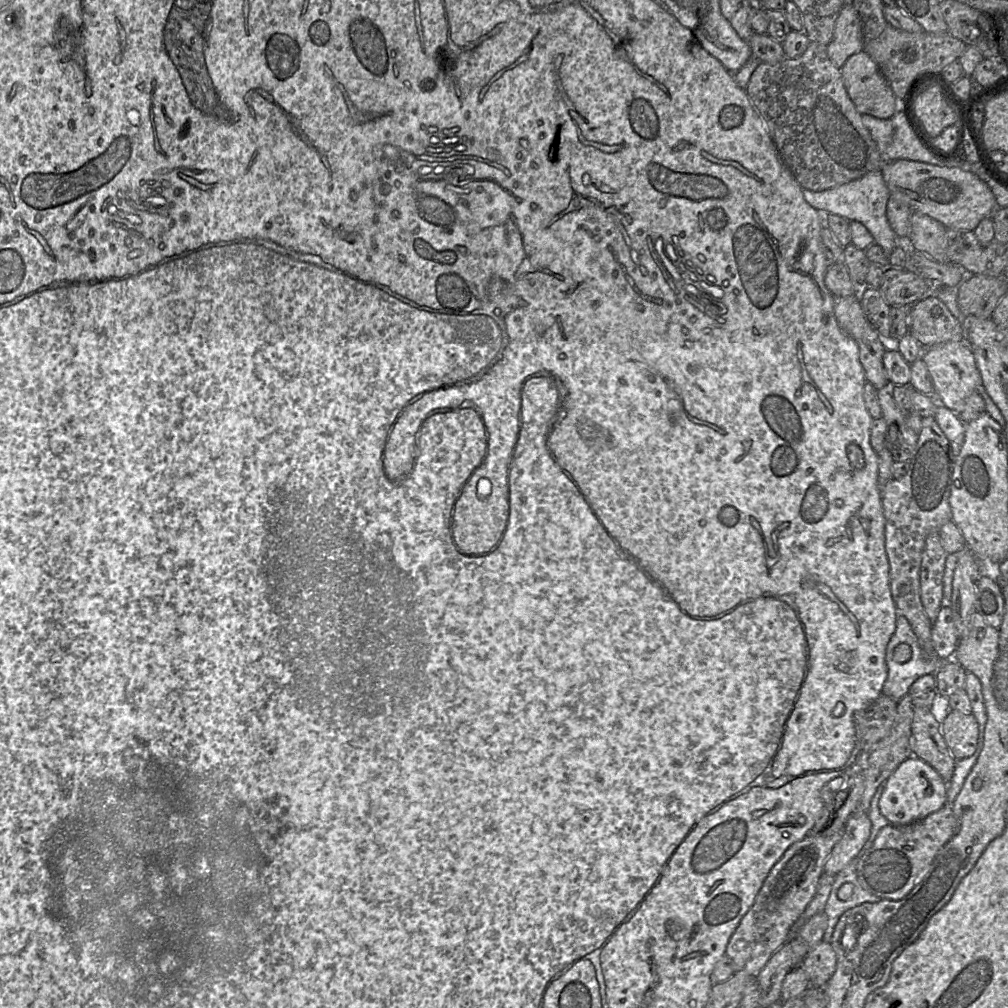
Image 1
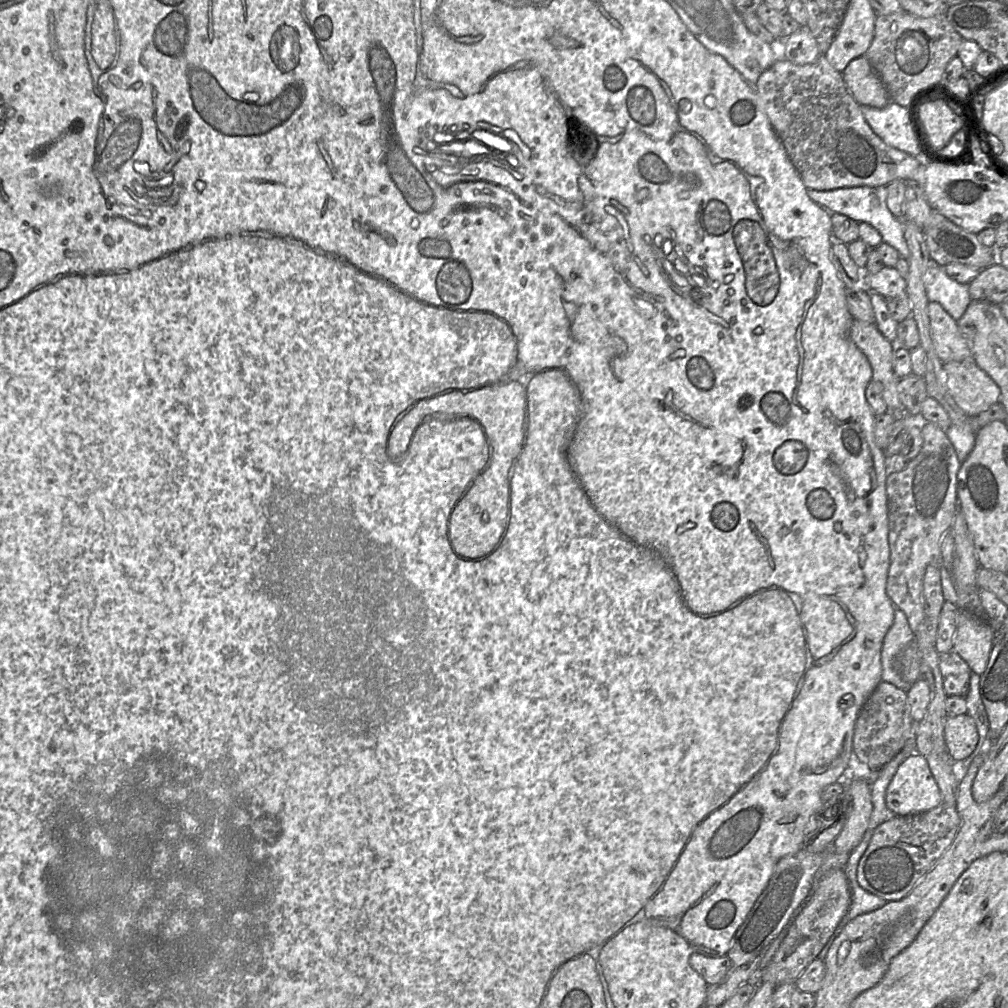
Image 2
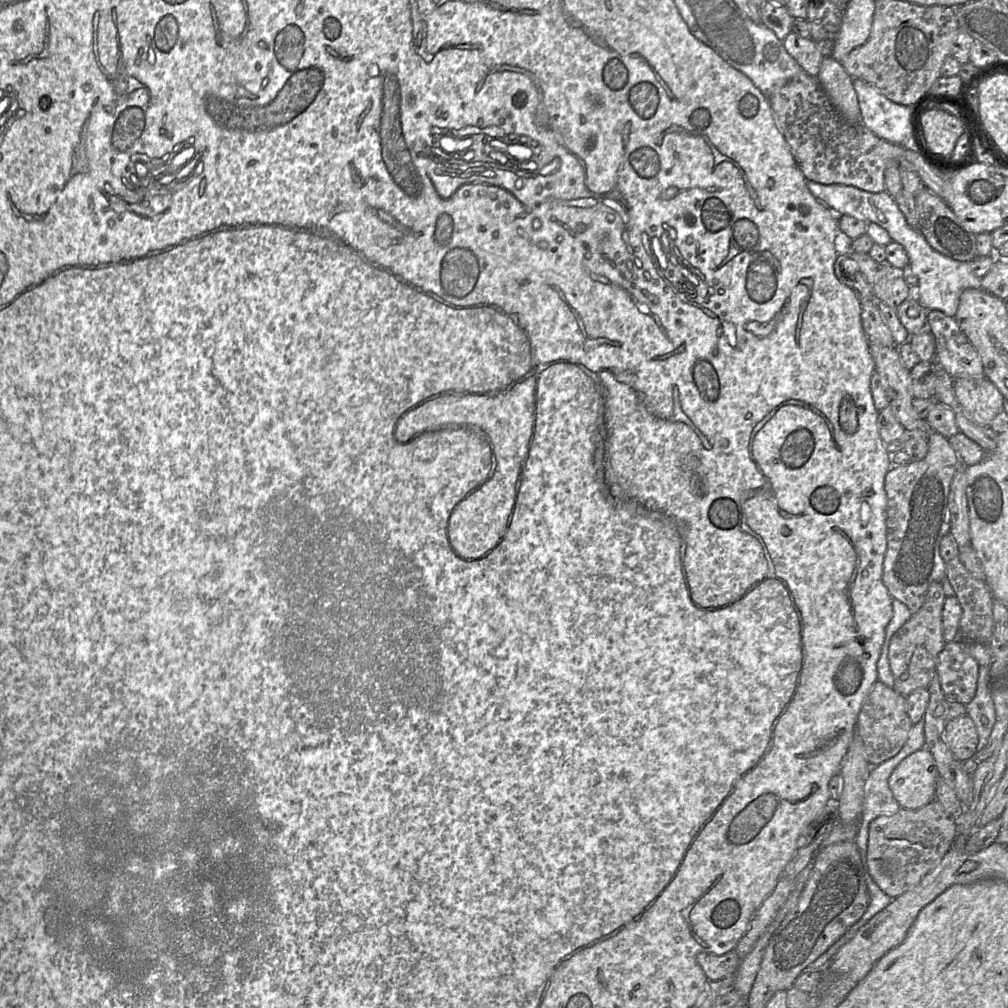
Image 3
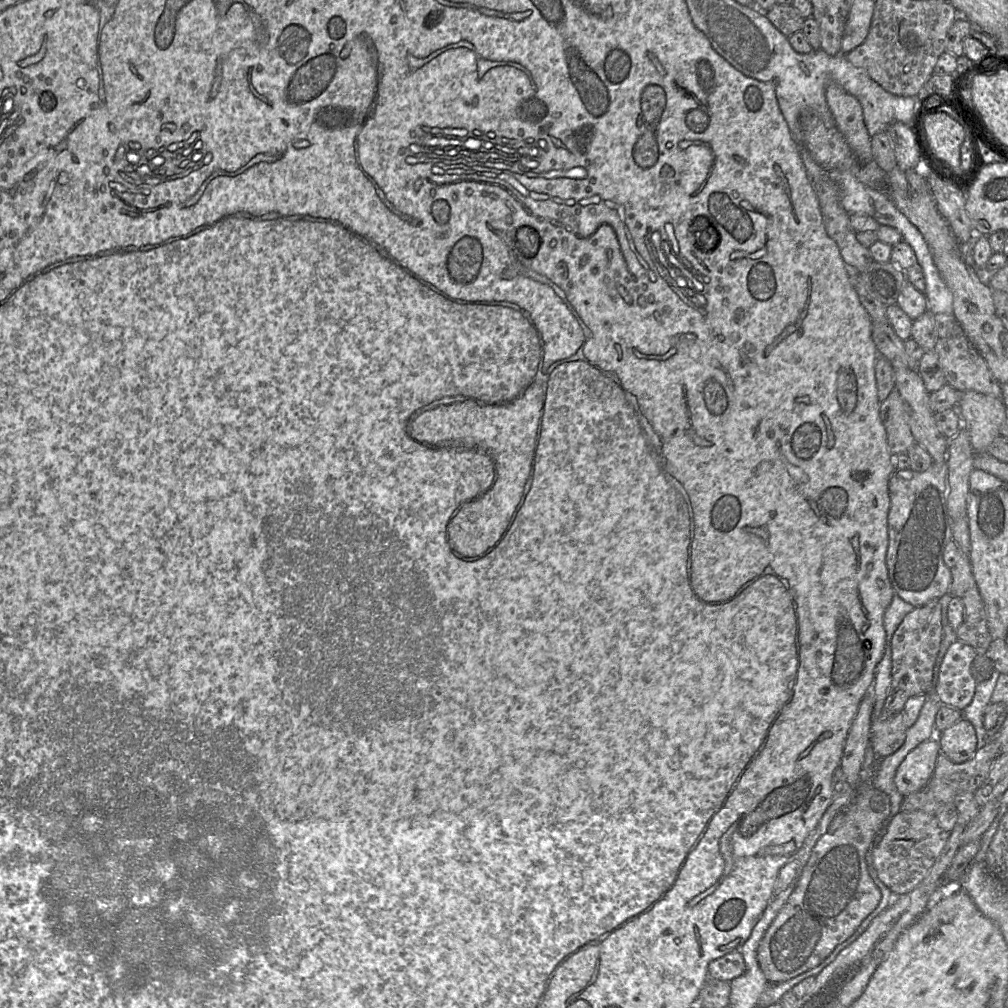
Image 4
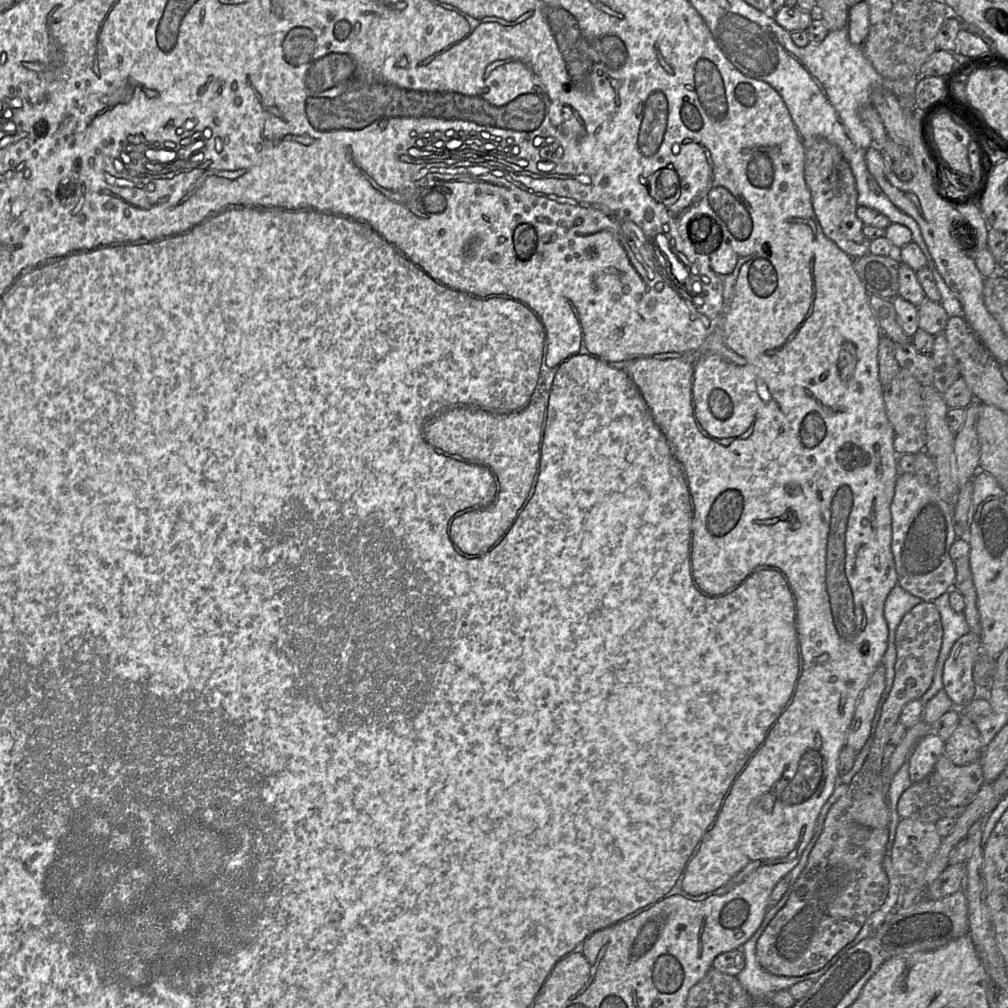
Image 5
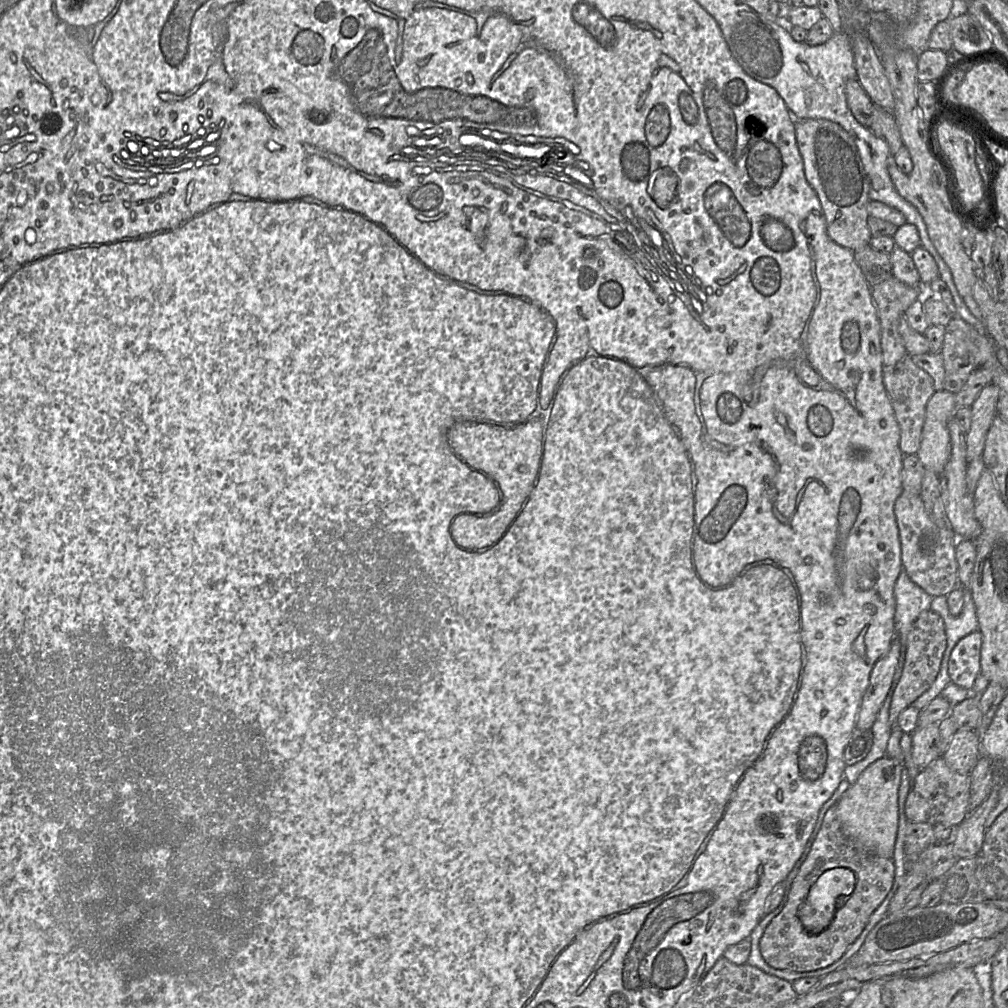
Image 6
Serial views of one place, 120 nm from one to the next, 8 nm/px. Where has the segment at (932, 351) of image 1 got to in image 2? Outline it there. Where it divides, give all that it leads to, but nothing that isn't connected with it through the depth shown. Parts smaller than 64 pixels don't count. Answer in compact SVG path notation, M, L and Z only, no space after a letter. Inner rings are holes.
M972 361L943 364L947 388L955 403L970 417L976 417L991 405L999 403L997 384Z

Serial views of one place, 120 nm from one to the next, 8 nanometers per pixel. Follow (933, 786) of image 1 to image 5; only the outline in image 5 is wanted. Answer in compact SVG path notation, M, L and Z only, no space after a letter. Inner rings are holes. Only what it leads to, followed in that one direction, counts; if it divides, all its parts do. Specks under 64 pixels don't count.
M930 732L924 735L915 745L911 752L911 757L909 759L909 778L912 783L921 781L927 777L938 760L938 758L944 755L944 742L936 733Z

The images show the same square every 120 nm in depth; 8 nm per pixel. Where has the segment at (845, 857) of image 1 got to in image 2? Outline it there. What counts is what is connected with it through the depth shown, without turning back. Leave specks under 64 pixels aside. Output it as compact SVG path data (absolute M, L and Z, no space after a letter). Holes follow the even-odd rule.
M846 779L845 791L851 798L851 810L841 832L832 843L835 852L851 853L863 839L873 810L870 787L868 779Z

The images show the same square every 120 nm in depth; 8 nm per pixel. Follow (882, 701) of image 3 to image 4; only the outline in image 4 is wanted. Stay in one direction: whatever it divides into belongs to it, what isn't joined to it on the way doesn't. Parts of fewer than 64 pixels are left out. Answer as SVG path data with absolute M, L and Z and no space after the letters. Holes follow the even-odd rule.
M902 712L889 718L876 718L871 723L870 744L879 758L895 753L905 742L908 728Z

